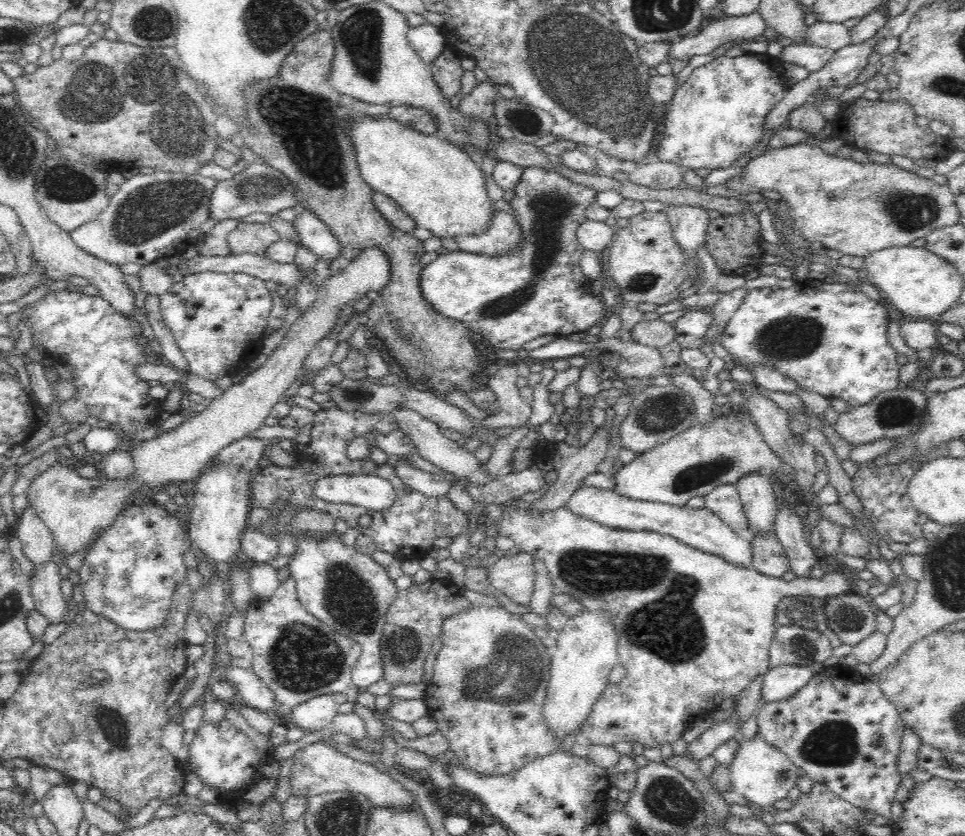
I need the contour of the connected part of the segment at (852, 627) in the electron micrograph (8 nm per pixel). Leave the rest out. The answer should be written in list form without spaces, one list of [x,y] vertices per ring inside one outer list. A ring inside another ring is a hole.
[[[846,593],[836,598],[826,600],[825,616],[828,620],[829,630],[850,647],[860,644],[868,636],[878,632],[877,616],[870,610],[870,603],[866,597]]]

